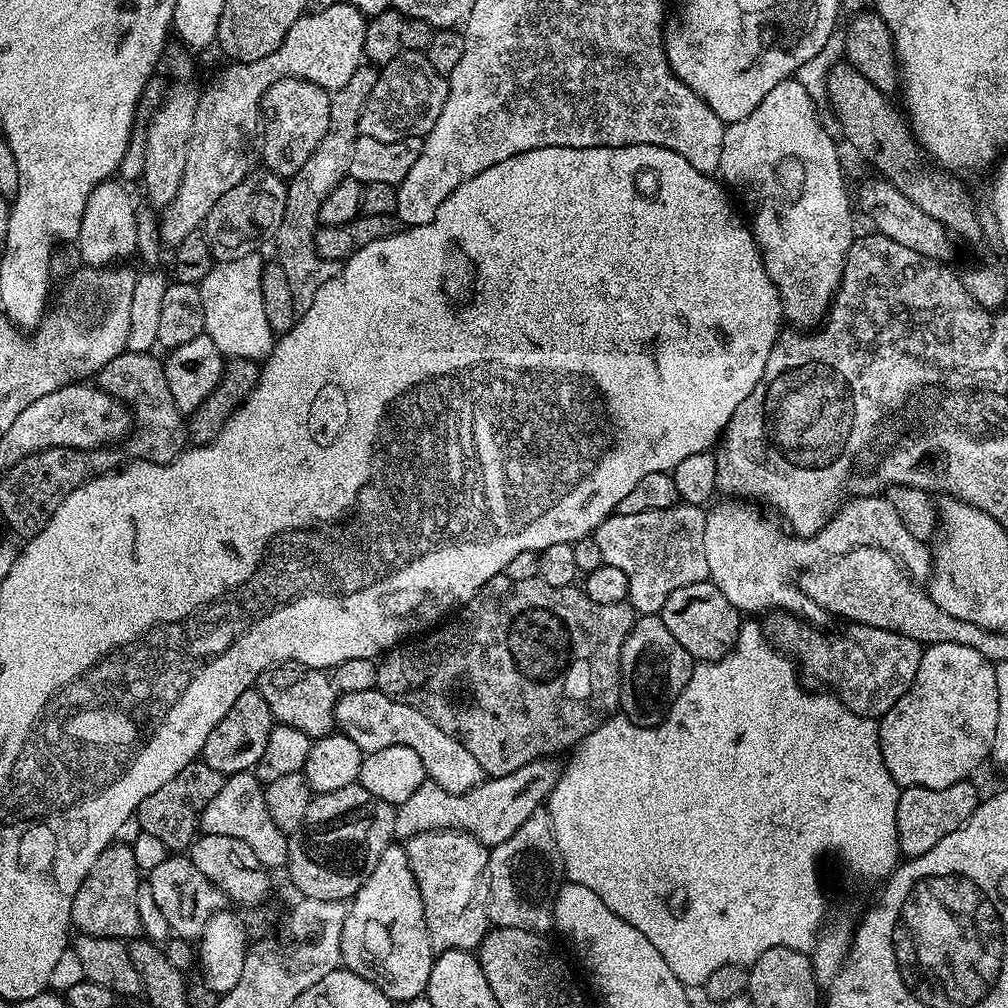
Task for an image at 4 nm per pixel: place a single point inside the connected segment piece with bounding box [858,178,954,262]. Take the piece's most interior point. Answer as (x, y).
(890, 212)

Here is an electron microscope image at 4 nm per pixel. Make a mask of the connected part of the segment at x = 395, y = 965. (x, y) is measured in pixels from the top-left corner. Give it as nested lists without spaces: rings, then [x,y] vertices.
[[[393,842],[386,850],[382,850],[382,858],[378,858],[378,866],[370,870],[370,878],[362,882],[355,896],[347,905],[346,922],[342,926],[343,967],[348,971],[366,978],[382,994],[386,994],[393,1002],[407,1002],[421,999],[428,991],[430,970],[434,959],[434,949],[430,942],[430,934],[426,930],[426,914],[422,906],[422,894],[418,894],[418,884],[414,882],[414,874],[410,870],[407,847]]]

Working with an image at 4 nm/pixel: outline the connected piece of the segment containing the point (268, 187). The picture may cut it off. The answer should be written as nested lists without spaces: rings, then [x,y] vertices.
[[[253,170],[248,173],[234,190],[226,190],[218,202],[214,202],[214,207],[210,209],[210,214],[206,214],[202,231],[208,240],[208,245],[212,251],[213,261],[225,264],[238,258],[246,258],[257,251],[259,244],[264,244],[275,237],[278,226],[282,226],[282,214],[286,214],[286,198],[288,197],[288,186],[283,176],[276,176],[267,170]]]

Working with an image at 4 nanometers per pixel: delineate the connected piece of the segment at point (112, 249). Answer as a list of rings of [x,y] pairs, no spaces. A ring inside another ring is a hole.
[[[109,178],[96,186],[87,199],[78,237],[81,258],[85,265],[112,266],[117,262],[127,261],[124,259],[137,251],[136,202],[125,188],[127,187],[121,181]]]

